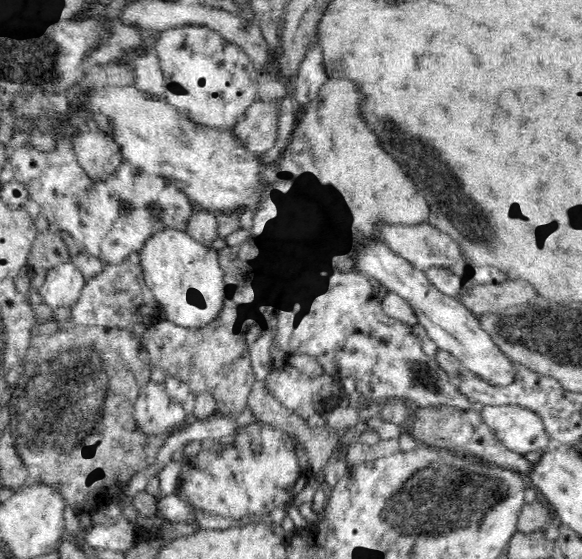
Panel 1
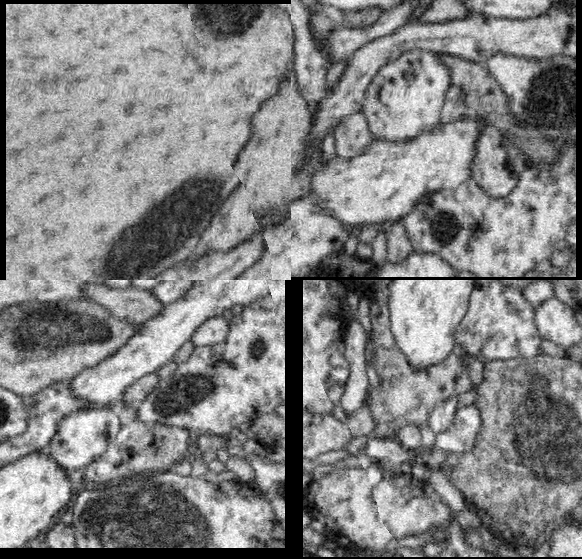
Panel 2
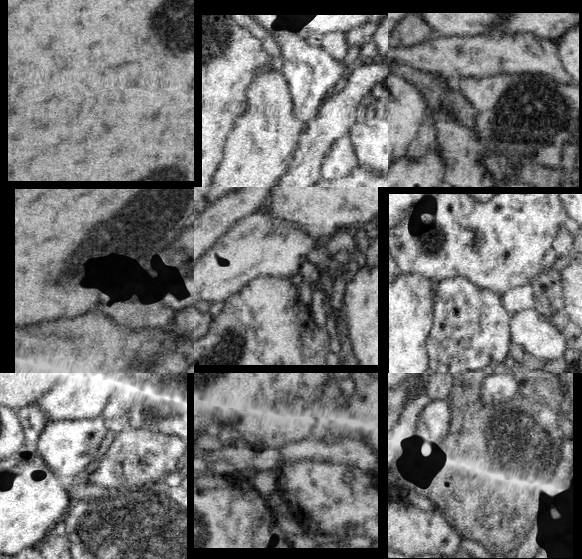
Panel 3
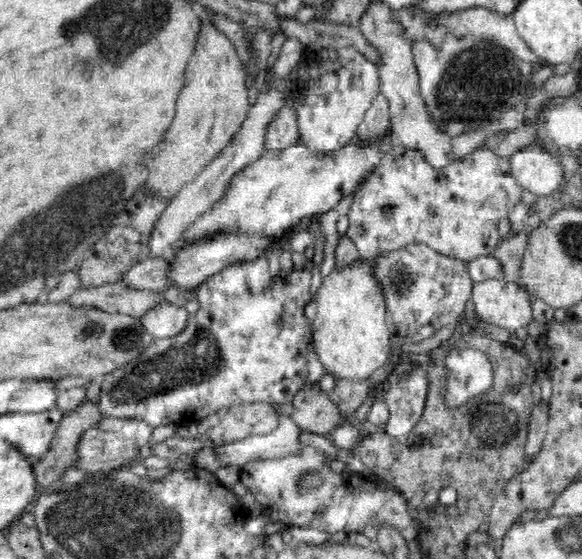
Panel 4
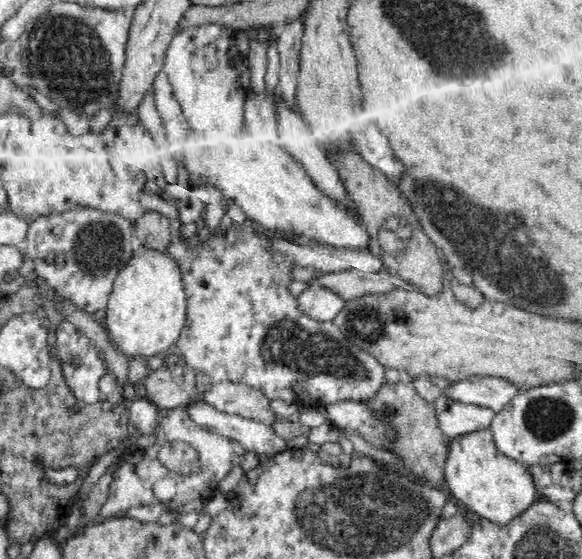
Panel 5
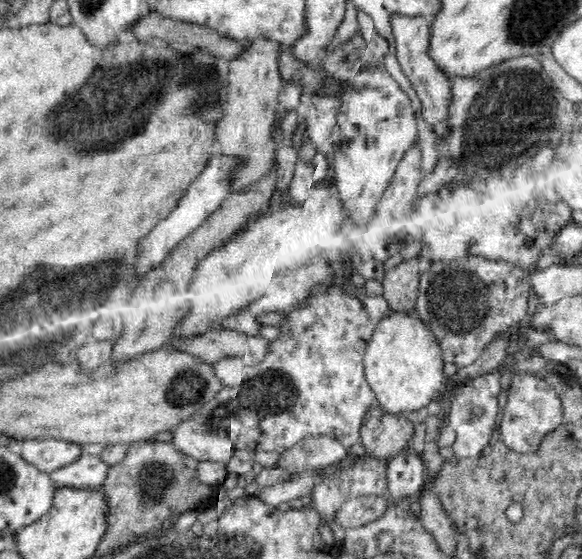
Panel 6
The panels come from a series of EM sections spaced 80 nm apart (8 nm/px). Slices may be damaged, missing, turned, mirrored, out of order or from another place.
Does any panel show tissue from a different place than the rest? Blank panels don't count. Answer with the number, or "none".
none

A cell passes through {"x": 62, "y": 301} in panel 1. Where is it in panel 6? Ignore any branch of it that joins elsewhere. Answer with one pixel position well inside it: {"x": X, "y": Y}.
{"x": 573, "y": 324}

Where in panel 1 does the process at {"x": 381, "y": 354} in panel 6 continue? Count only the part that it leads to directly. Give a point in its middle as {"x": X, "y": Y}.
{"x": 181, "y": 273}

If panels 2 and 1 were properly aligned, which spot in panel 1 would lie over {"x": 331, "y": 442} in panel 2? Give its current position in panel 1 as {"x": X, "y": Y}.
{"x": 287, "y": 401}

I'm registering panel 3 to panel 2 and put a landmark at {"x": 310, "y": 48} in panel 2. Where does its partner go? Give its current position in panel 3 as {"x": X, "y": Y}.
{"x": 298, "y": 72}

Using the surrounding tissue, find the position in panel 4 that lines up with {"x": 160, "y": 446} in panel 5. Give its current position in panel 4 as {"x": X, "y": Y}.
{"x": 325, "y": 474}

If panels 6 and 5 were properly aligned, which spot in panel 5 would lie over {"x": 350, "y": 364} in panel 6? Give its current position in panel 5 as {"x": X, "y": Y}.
{"x": 205, "y": 315}

